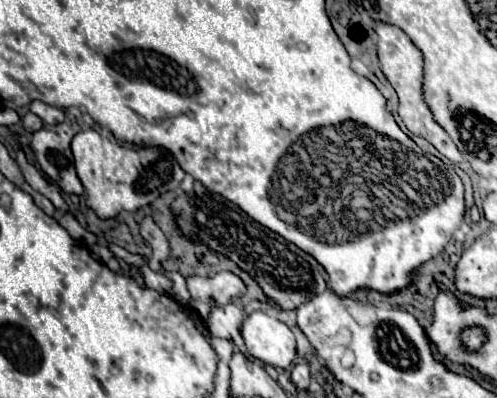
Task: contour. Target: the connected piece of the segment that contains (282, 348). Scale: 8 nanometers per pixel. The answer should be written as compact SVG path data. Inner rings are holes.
M253 311L243 323L241 333L251 357L277 369L291 369L297 357L295 335L283 321L263 311Z

